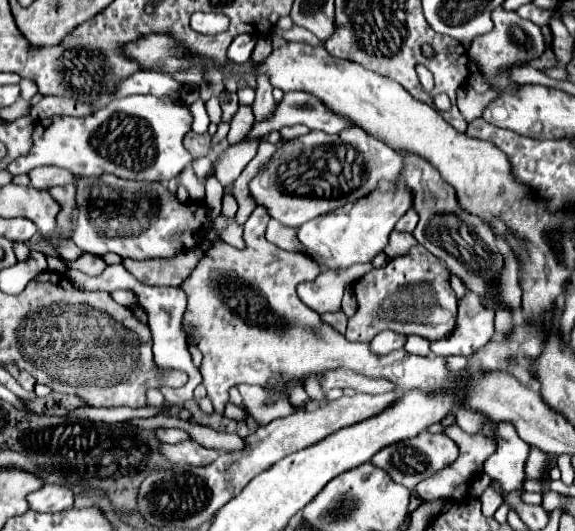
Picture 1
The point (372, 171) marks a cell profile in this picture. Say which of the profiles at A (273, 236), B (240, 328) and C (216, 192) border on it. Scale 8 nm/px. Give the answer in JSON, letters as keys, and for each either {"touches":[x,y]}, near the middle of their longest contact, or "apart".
{"A":{"touches":[282,223]},"B":{"touches":[265,210]},"C":"apart"}

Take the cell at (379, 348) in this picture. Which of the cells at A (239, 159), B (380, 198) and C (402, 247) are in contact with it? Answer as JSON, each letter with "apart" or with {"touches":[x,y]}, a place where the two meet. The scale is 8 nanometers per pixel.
{"A":"apart","B":"apart","C":"apart"}

